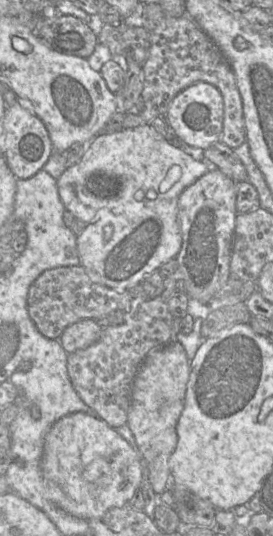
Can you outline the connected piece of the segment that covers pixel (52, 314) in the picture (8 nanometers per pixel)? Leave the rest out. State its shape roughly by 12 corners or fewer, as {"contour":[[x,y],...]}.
{"contour":[[81,266],[44,271],[28,293],[38,331],[59,340],[82,319],[128,312],[132,298]]}

